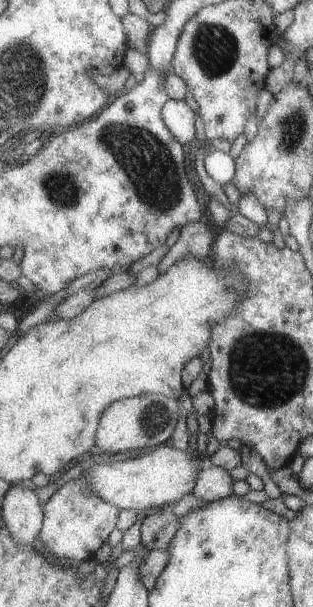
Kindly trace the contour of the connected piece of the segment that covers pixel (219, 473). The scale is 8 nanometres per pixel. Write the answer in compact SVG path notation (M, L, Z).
M209 462L198 473L192 492L193 496L213 503L232 496L233 484L233 478L225 468Z

